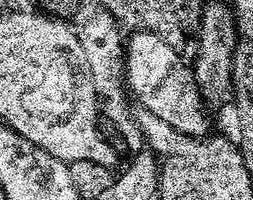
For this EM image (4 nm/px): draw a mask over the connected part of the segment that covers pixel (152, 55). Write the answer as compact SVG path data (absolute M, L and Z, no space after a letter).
M133 31L130 36L124 44L124 78L132 98L137 98L144 110L167 121L167 125L171 125L181 135L208 136L207 104L197 86L192 66L181 60L182 52L167 45L163 37L150 31Z

